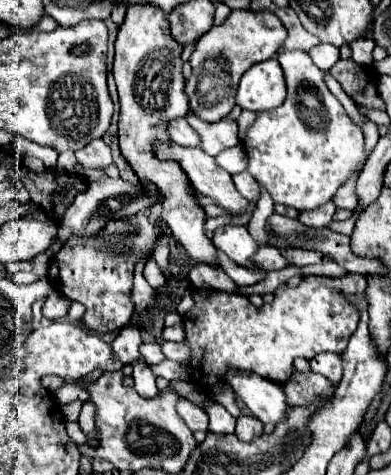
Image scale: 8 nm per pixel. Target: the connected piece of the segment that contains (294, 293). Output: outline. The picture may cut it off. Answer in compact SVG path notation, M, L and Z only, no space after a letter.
M348 274L344 278L328 278L328 276L308 276L296 288L280 286L274 292L272 304L264 304L256 308L246 296L224 294L224 292L210 292L210 290L194 290L194 306L184 314L184 332L188 346L192 348L192 356L184 360L184 380L192 382L194 386L208 390L218 386L220 382L226 384L226 376L230 370L254 372L262 378L270 378L272 382L286 382L292 376L292 362L294 358L312 360L320 352L344 352L348 338L358 326L358 310L350 306L346 300L348 294L364 294L366 290L366 276L362 274Z

